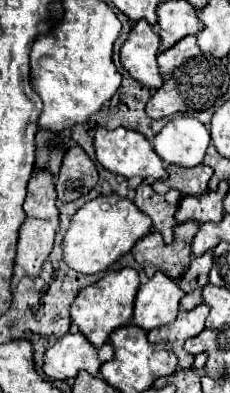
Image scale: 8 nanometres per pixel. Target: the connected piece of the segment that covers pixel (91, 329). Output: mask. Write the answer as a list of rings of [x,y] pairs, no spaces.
[[[134,268],[106,272],[104,278],[94,282],[94,286],[86,286],[84,290],[80,290],[80,294],[76,296],[76,302],[72,302],[72,308],[70,308],[72,324],[78,326],[78,330],[90,340],[92,346],[100,348],[108,340],[112,330],[126,326],[130,322],[138,286],[140,286],[138,272]]]

